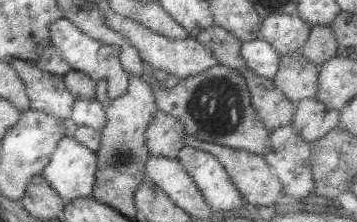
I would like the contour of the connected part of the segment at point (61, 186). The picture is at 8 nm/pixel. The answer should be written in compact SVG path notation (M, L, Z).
M62 137L42 176L64 204L76 198L90 197L95 181L97 158L95 152L88 150L72 137Z

